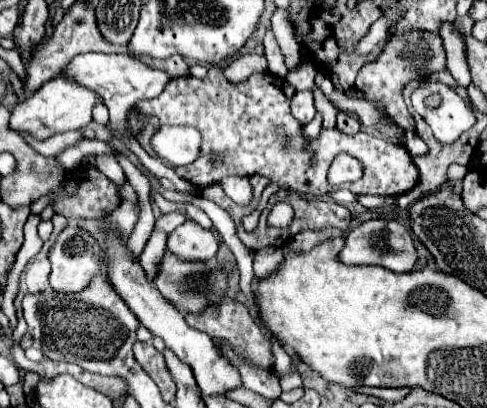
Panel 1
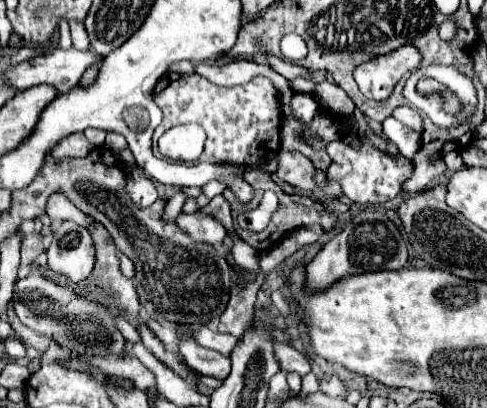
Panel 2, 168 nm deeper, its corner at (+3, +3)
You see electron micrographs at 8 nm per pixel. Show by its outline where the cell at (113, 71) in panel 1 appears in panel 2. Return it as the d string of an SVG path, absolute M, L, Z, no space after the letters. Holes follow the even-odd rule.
M57 48L45 56L39 56L39 58L33 58L29 62L21 62L17 66L11 66L5 74L7 82L11 86L15 86L17 90L25 90L25 88L31 88L31 86L37 86L37 84L51 84L55 86L59 92L69 92L71 88L75 88L83 76L83 72L91 66L101 66L103 62L103 56L97 56L93 54L93 50L75 50L75 48L69 48L69 50L63 50L63 48Z

